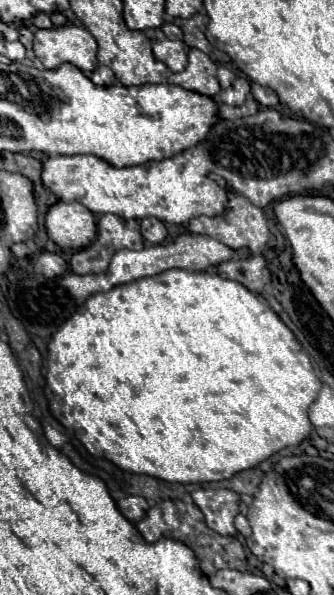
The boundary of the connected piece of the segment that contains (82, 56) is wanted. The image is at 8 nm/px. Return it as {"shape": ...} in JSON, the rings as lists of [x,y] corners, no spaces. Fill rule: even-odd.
{"shape":[[[76,25],[36,31],[34,53],[46,69],[56,69],[62,63],[72,63],[80,71],[94,71],[98,65],[96,39],[88,29]]]}

